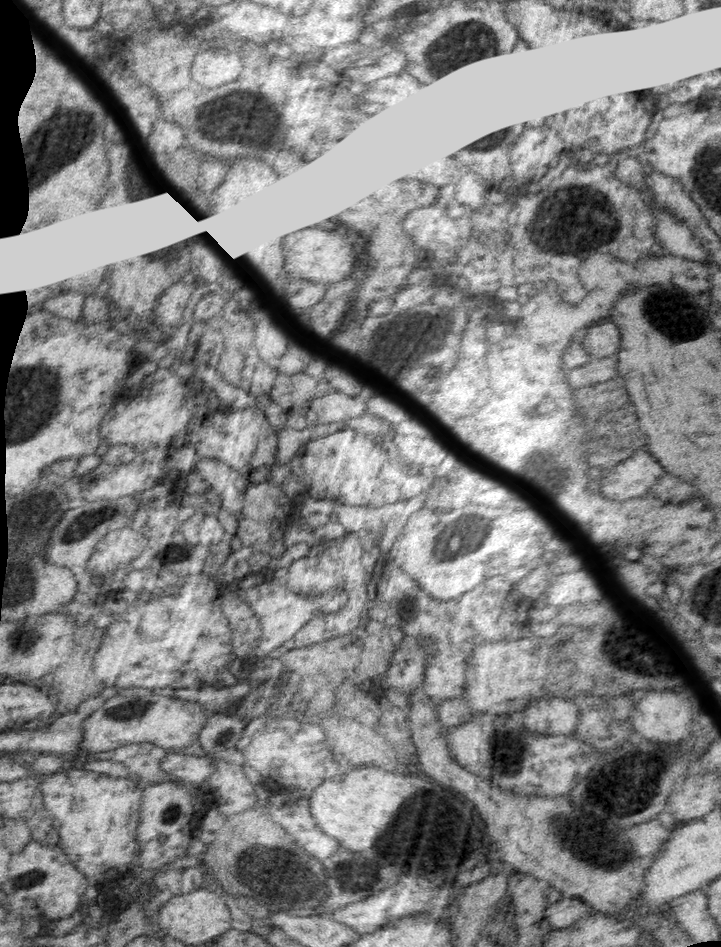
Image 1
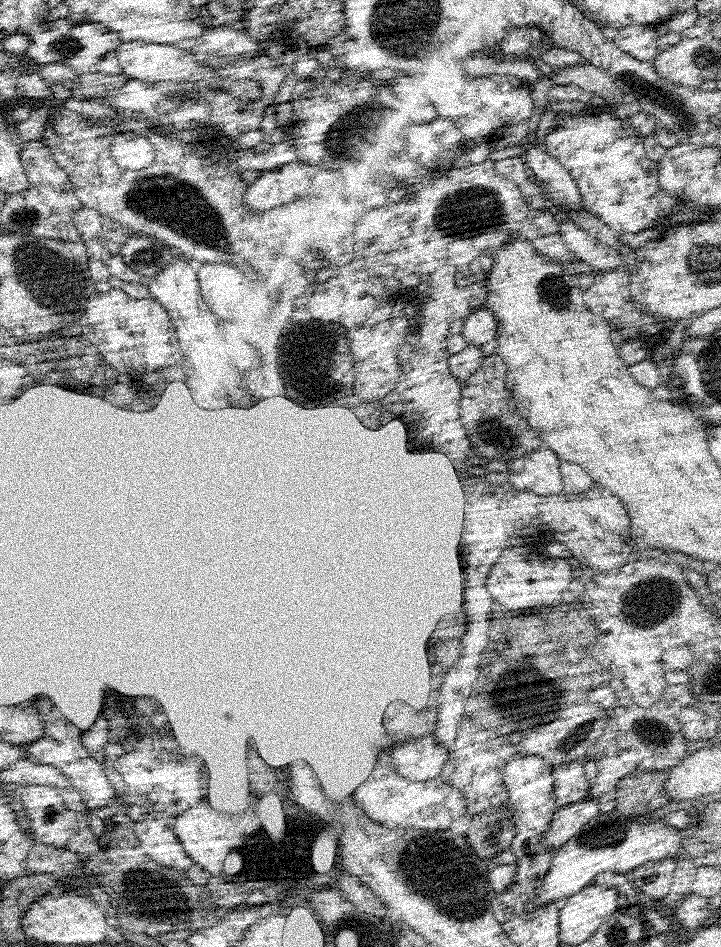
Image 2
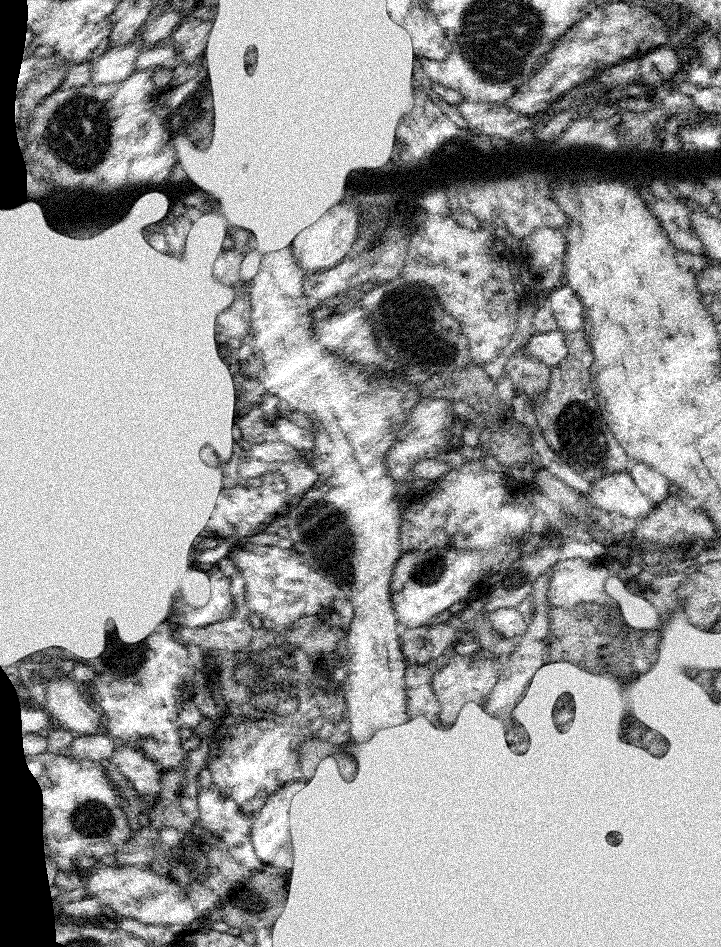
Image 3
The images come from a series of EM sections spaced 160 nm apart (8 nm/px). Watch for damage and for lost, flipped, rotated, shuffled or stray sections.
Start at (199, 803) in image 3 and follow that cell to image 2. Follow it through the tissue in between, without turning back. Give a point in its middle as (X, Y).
(157, 833)

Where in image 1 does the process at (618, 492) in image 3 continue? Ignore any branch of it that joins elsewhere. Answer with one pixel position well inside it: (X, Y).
(633, 477)

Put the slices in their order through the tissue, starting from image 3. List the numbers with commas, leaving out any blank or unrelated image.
3, 2, 1

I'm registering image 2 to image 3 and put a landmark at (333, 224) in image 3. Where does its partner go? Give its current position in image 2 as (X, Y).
(231, 280)

